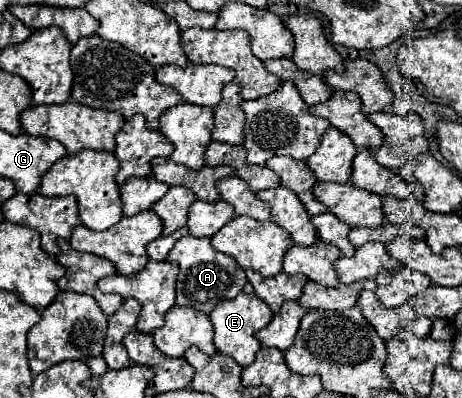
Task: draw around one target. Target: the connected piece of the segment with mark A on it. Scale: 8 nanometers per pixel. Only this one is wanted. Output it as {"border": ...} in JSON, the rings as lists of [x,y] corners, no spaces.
{"border":[[[186,235],[186,237],[178,239],[166,259],[178,263],[178,267],[180,267],[178,281],[176,281],[176,305],[194,307],[198,311],[210,313],[210,311],[214,311],[214,307],[218,303],[222,303],[226,299],[234,299],[242,291],[242,287],[248,283],[246,275],[238,267],[238,263],[230,255],[216,251],[212,247],[210,239],[206,239],[206,237],[196,239],[192,235]]]}

